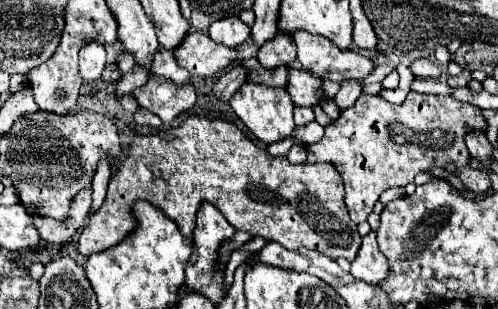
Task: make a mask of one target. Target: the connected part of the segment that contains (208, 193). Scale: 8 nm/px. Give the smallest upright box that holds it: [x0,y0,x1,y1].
[78,117,360,261]

